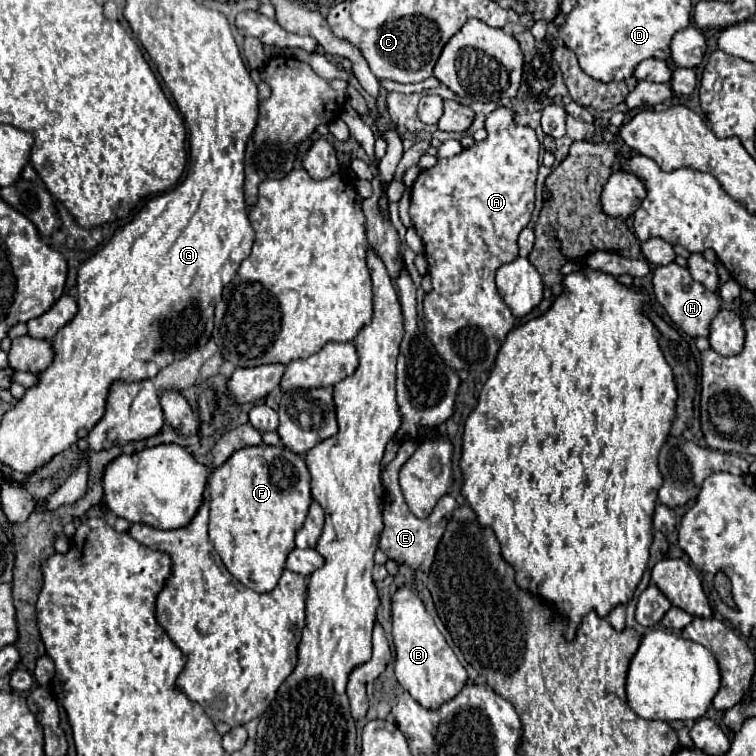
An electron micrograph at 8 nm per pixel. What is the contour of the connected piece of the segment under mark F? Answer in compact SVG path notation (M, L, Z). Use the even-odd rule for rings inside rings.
M256 445L242 447L232 453L232 457L220 465L208 479L210 493L210 539L214 549L222 557L226 569L248 589L258 593L268 593L276 587L288 553L294 549L294 535L302 527L310 497L310 473L304 459L278 445Z

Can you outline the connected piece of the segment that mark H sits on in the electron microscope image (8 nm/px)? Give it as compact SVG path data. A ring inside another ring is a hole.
M676 263L670 265L662 265L654 271L654 295L660 301L660 305L666 309L666 313L670 315L670 319L690 337L706 337L712 319L716 317L716 313L720 311L720 299L716 293L708 291L702 283L696 283L686 267L680 267Z

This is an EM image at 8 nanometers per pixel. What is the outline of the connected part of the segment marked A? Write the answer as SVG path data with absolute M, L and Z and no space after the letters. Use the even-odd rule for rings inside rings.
M508 107L492 111L486 117L484 127L488 137L482 143L474 143L454 157L440 159L432 169L424 169L412 185L410 199L410 217L426 247L424 255L432 279L432 291L424 299L424 331L438 355L452 369L472 371L488 371L494 365L506 335L514 329L514 315L498 295L494 275L498 267L512 263L518 257L518 235L528 225L534 211L540 155L540 141L536 139L534 129L518 125L514 121L514 111Z

